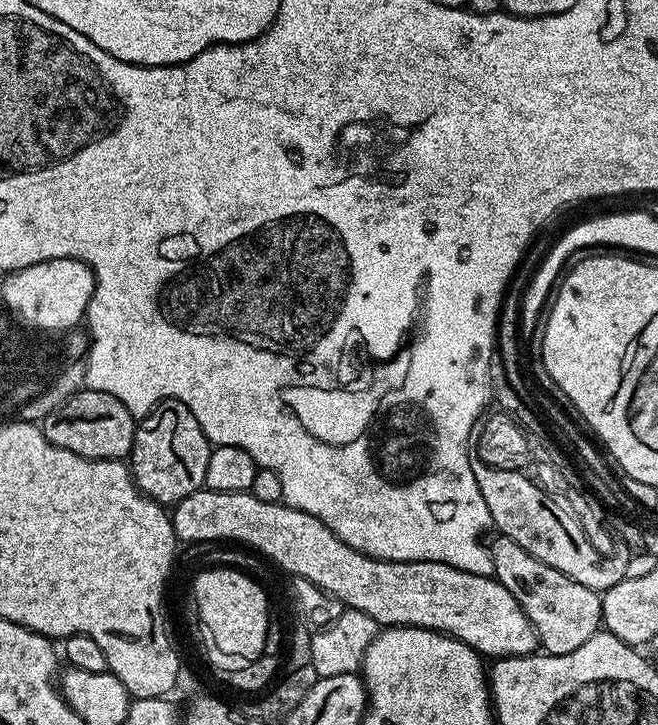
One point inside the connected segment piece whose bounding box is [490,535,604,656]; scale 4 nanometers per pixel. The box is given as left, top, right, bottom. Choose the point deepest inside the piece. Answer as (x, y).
(564, 613)

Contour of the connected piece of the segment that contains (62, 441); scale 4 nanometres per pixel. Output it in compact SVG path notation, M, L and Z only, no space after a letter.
M85 387L74 393L69 400L64 401L60 407L54 409L49 416L45 416L42 427L46 438L54 442L54 446L62 446L82 458L91 460L124 460L131 453L134 434L136 433L137 417L132 415L118 398L114 398L105 392L96 392L92 388Z

